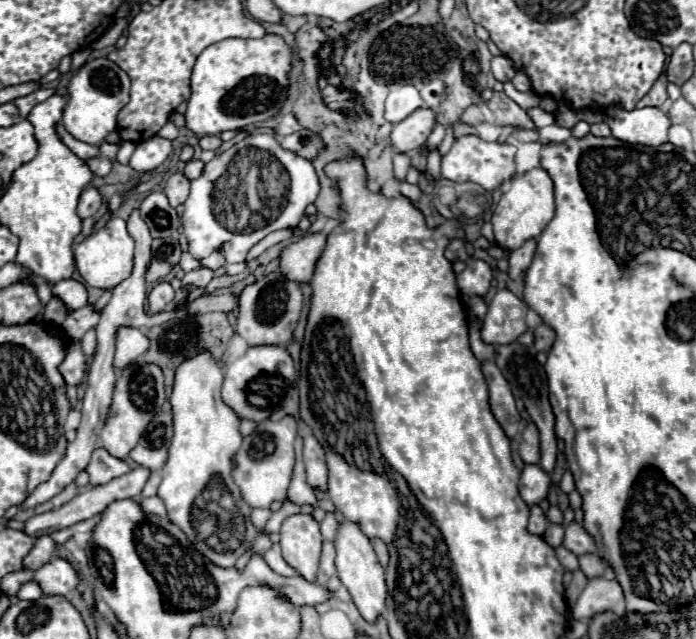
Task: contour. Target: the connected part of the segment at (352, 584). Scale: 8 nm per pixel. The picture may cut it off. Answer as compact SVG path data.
M343 521L337 527L337 535L335 535L335 567L337 567L337 575L341 579L341 583L347 587L347 591L353 597L353 603L357 605L359 613L363 615L365 621L373 623L385 609L385 597L387 597L387 589L385 589L385 569L379 565L377 555L371 547L369 537L361 531L361 527L353 521Z

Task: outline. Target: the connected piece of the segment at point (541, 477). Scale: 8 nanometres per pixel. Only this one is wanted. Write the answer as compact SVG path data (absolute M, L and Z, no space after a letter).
M525 465L519 481L519 495L531 507L541 503L549 491L549 475L539 465Z

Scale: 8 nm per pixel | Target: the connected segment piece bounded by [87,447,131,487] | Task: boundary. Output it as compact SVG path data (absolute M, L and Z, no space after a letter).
M103 447L93 451L91 463L87 465L87 473L91 477L91 485L105 485L115 477L121 477L125 473L129 473L131 467L127 465L127 461L117 459L113 455L107 455L107 451L103 451Z

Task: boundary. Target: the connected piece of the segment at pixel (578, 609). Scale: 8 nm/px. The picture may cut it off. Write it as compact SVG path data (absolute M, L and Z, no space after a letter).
M593 577L579 595L573 607L573 615L575 619L591 619L599 611L613 609L621 599L623 599L623 589L617 579L609 581L603 577Z

